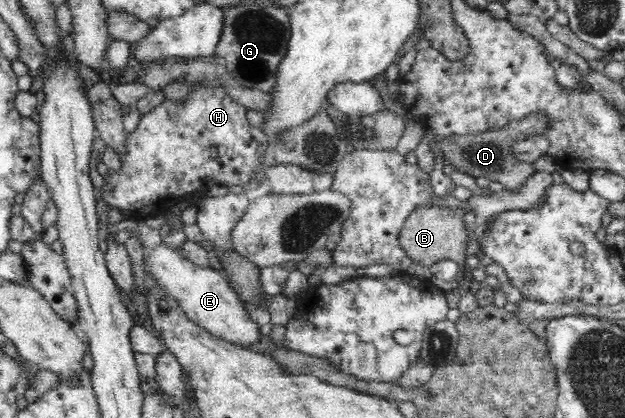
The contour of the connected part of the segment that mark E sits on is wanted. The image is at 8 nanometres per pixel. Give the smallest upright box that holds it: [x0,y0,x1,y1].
[145,243,268,350]

